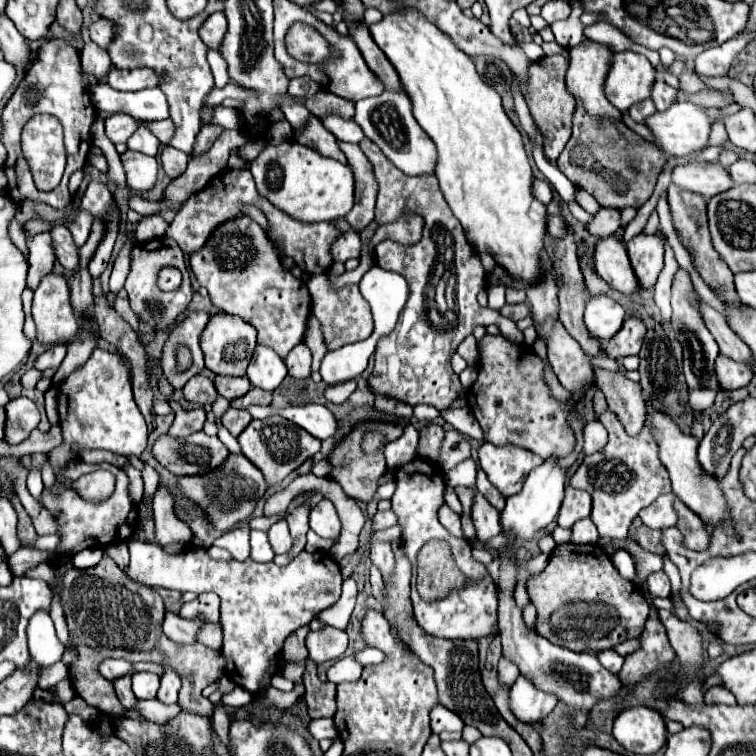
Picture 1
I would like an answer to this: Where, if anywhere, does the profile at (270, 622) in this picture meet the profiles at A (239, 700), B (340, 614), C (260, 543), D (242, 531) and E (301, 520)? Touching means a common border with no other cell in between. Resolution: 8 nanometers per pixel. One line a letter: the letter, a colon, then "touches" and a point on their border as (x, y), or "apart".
A: touches (245, 689)
B: touches (334, 603)
C: touches (260, 561)
D: touches (241, 560)
E: touches (289, 562)

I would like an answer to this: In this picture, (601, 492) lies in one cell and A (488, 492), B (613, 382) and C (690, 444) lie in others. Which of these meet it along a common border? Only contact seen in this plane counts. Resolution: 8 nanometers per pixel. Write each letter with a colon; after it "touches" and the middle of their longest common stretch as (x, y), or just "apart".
A: apart
B: touches (623, 426)
C: touches (658, 455)

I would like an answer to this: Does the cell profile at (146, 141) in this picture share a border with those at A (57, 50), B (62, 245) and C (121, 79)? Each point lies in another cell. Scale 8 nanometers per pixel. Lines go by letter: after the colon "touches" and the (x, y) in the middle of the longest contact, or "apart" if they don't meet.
A: apart
B: apart
C: apart

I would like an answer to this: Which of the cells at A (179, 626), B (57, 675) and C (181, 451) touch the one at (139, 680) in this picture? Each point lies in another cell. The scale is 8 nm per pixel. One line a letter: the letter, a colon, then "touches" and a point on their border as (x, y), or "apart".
A: apart
B: apart
C: apart

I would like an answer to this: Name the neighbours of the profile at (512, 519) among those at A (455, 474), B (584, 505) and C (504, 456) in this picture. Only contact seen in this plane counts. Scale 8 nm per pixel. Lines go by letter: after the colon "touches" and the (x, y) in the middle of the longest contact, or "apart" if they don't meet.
A: apart
B: touches (561, 502)
C: touches (525, 480)

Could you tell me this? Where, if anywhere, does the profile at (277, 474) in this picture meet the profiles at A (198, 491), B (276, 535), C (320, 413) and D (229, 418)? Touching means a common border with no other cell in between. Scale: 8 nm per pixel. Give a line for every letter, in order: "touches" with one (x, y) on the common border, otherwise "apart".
A: touches (257, 467)
B: apart
C: touches (292, 422)
D: touches (245, 428)

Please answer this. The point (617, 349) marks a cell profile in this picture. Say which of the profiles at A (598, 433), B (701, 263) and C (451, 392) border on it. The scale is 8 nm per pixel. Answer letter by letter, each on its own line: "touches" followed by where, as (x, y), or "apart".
A: apart
B: apart
C: apart

